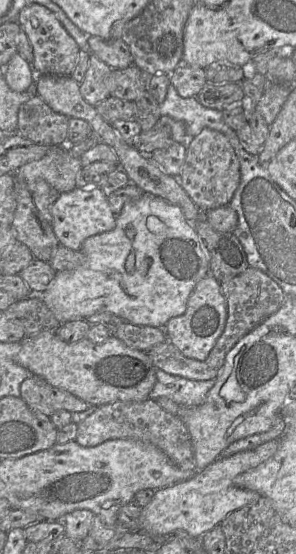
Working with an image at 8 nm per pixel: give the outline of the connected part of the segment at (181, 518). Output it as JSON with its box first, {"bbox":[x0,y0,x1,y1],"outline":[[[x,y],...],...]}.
{"bbox":[141,439,280,538],"outline":[[[273,439],[253,450],[218,458],[204,470],[197,471],[192,478],[155,490],[151,501],[142,508],[141,531],[158,536],[183,530],[192,537],[200,538],[213,527],[220,525],[230,513],[260,499],[259,493],[235,486],[233,481],[240,474],[270,459],[277,452],[280,443],[280,439]]]}

